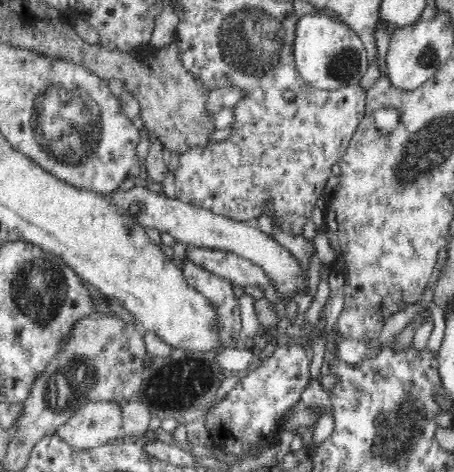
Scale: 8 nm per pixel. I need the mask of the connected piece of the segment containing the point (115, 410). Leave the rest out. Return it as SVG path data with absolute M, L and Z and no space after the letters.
M114 401L84 404L54 434L74 449L105 446L122 436L122 405Z

